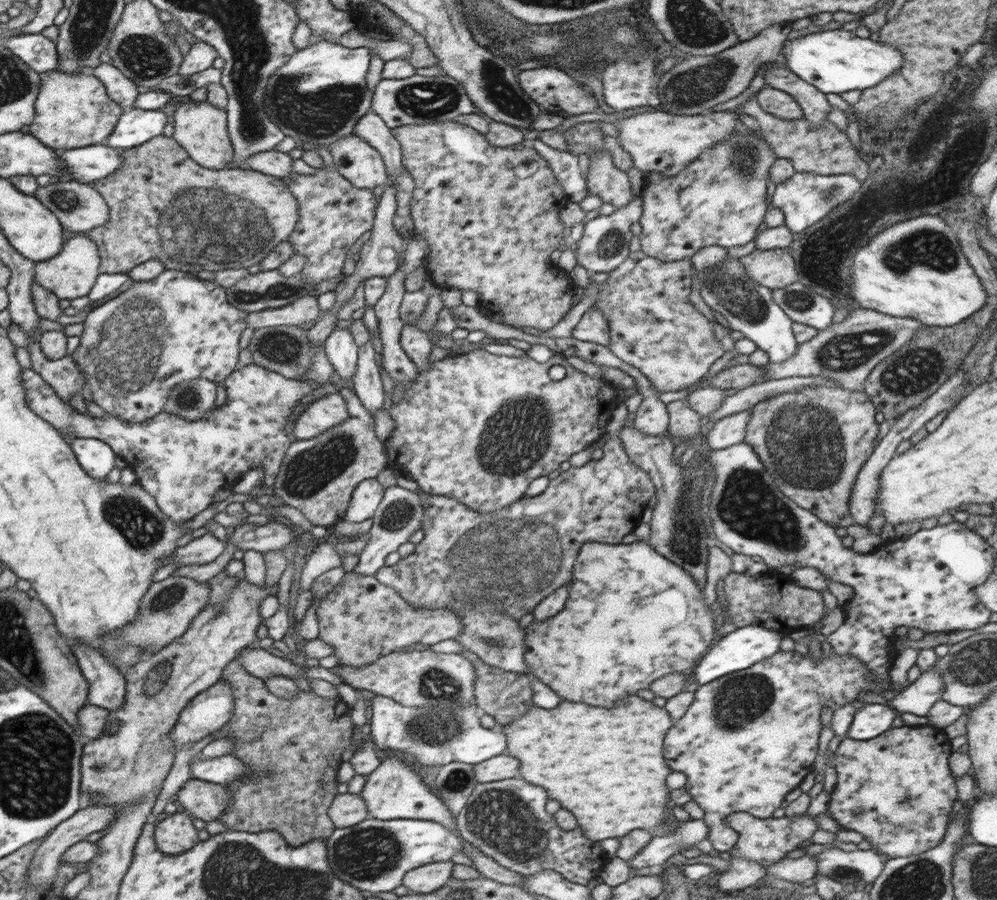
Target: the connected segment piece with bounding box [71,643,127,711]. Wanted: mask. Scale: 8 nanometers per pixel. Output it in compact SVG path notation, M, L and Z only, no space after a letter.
M74 643L71 646L71 652L78 658L79 668L86 677L87 683L90 685L90 698L88 698L88 703L108 709L109 711L120 709L124 705L127 696L124 673L114 668L101 655L101 652L98 652L95 648L91 648L91 646L87 646L86 643Z

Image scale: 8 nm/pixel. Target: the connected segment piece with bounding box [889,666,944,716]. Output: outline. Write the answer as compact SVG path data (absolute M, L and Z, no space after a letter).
M935 666L921 673L914 682L906 688L899 688L898 695L889 702L901 713L910 712L916 716L928 716L928 711L942 698L944 680L938 674Z

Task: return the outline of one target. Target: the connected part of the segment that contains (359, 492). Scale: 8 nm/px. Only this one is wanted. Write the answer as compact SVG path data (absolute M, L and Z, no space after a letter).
M375 478L362 480L353 490L344 520L362 522L372 518L384 498L385 488Z

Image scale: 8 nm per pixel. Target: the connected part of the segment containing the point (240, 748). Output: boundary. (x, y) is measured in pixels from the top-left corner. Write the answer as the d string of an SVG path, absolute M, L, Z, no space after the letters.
M239 661L232 662L226 667L222 678L230 682L235 702L235 712L223 728L213 733L212 740L236 739L236 745L232 747L230 755L238 760L244 760L246 766L252 766L254 772L266 774L266 777L254 779L236 779L230 786L225 786L232 792L234 802L224 811L222 822L230 831L242 832L280 832L293 847L306 846L312 840L327 840L336 829L332 819L328 816L328 809L334 797L338 795L336 790L336 773L344 750L352 747L352 752L362 748L362 740L352 743L355 726L349 714L350 708L336 697L324 698L314 692L298 690L294 696L286 699L273 695L267 688L265 680L252 676L243 668Z

